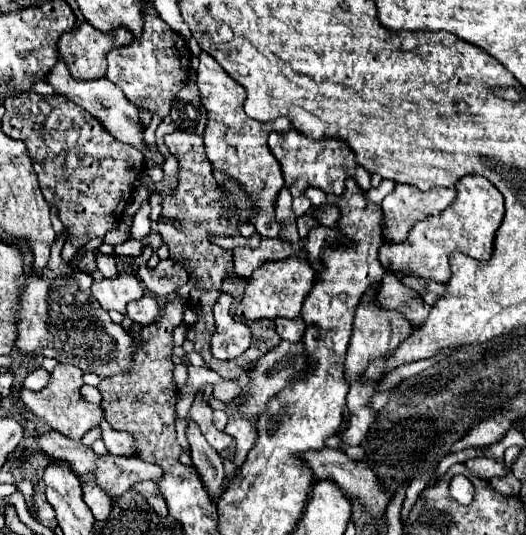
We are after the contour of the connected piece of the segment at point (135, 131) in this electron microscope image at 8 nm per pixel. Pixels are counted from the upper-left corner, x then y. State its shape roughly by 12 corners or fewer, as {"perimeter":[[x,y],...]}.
{"perimeter":[[57,61],[47,73],[59,95],[97,117],[147,165],[163,163],[141,135],[137,107],[107,77],[73,79]]}

